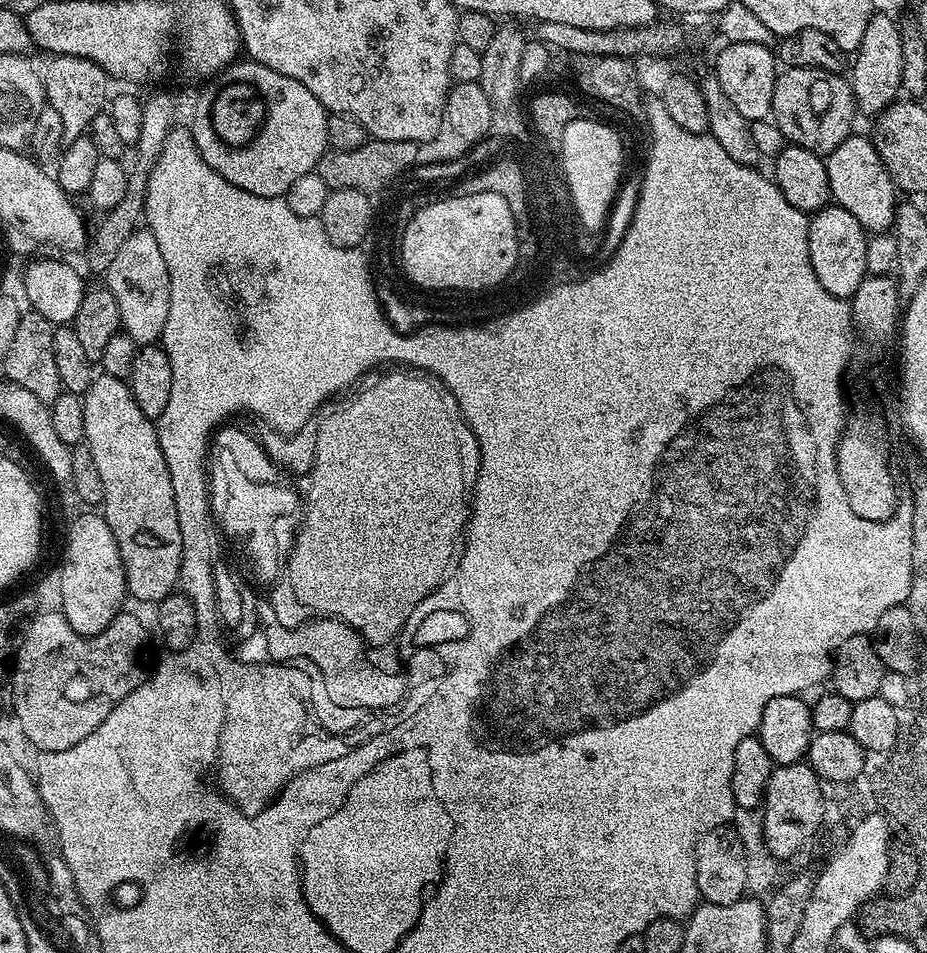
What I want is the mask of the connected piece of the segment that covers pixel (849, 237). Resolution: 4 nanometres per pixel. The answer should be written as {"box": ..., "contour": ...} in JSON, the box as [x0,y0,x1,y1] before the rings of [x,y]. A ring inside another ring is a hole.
{"box":[808,203,869,300],"contour":[[[829,203],[827,208],[820,209],[819,212],[811,213],[808,221],[808,249],[810,250],[810,266],[814,266],[814,274],[818,274],[818,282],[822,282],[822,287],[830,290],[832,296],[837,296],[839,300],[848,300],[862,286],[862,282],[869,275],[866,266],[866,246],[868,245],[869,233],[850,214],[850,210],[842,210],[839,204]]]}

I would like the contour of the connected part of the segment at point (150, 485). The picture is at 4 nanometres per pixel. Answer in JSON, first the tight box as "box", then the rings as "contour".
{"box":[83,375,182,605],"contour":[[[97,375],[83,393],[84,417],[86,418],[87,444],[94,466],[102,477],[104,502],[102,515],[118,542],[118,554],[124,567],[124,586],[129,597],[144,604],[159,605],[177,591],[180,584],[180,563],[182,562],[182,530],[178,530],[178,510],[174,510],[174,485],[170,483],[170,470],[166,470],[166,458],[162,458],[162,446],[158,442],[156,425],[134,402],[134,394],[125,381]]]}

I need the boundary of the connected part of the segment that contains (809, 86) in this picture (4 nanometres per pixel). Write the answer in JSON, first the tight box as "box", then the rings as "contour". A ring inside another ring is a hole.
{"box":[771,68,858,158],"contour":[[[784,68],[777,75],[771,119],[778,130],[782,130],[788,144],[797,144],[826,158],[834,150],[838,150],[838,146],[842,146],[848,136],[853,135],[852,119],[855,116],[858,116],[856,98],[852,94],[851,83],[843,75],[817,68]]]}

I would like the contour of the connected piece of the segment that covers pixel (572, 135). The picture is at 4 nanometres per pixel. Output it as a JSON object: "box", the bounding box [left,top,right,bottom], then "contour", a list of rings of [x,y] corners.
{"box":[562,118,625,229],"contour":[[[575,118],[569,122],[563,138],[562,155],[566,161],[568,180],[572,180],[576,208],[580,208],[580,216],[584,216],[584,224],[588,224],[588,228],[603,229],[608,223],[609,212],[625,175],[624,144],[610,125],[603,124],[600,120],[582,118]]]}

